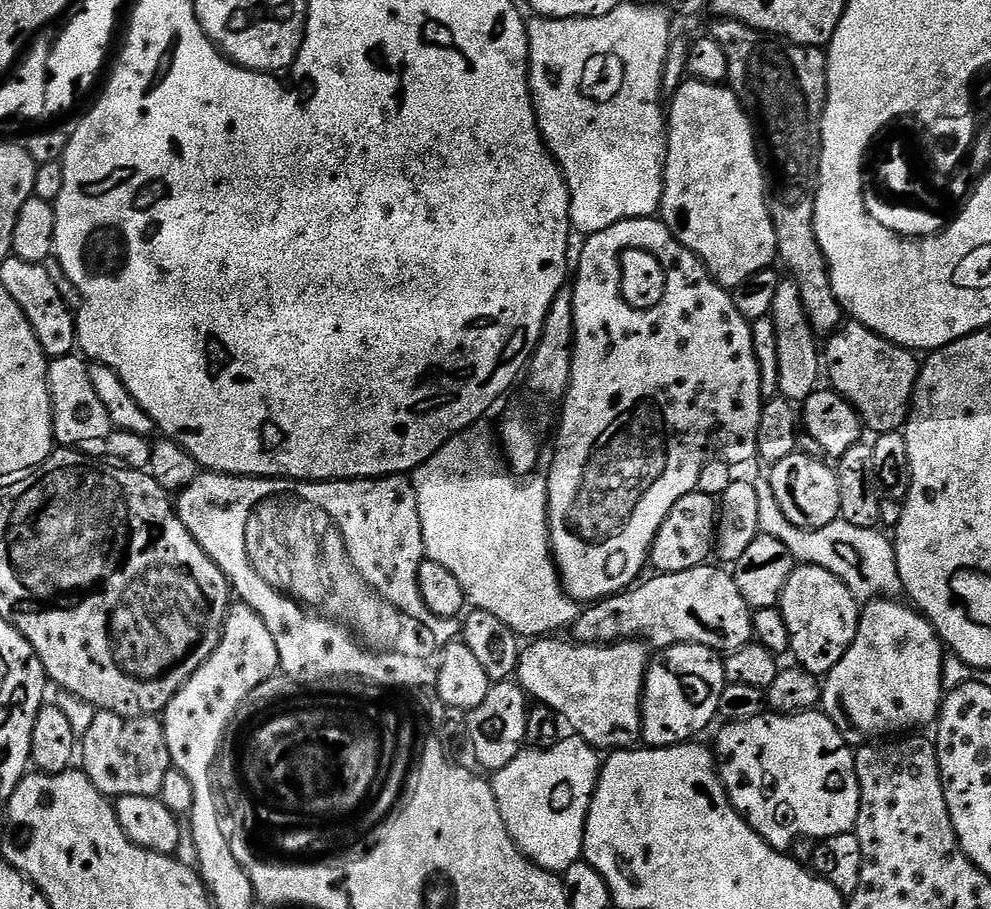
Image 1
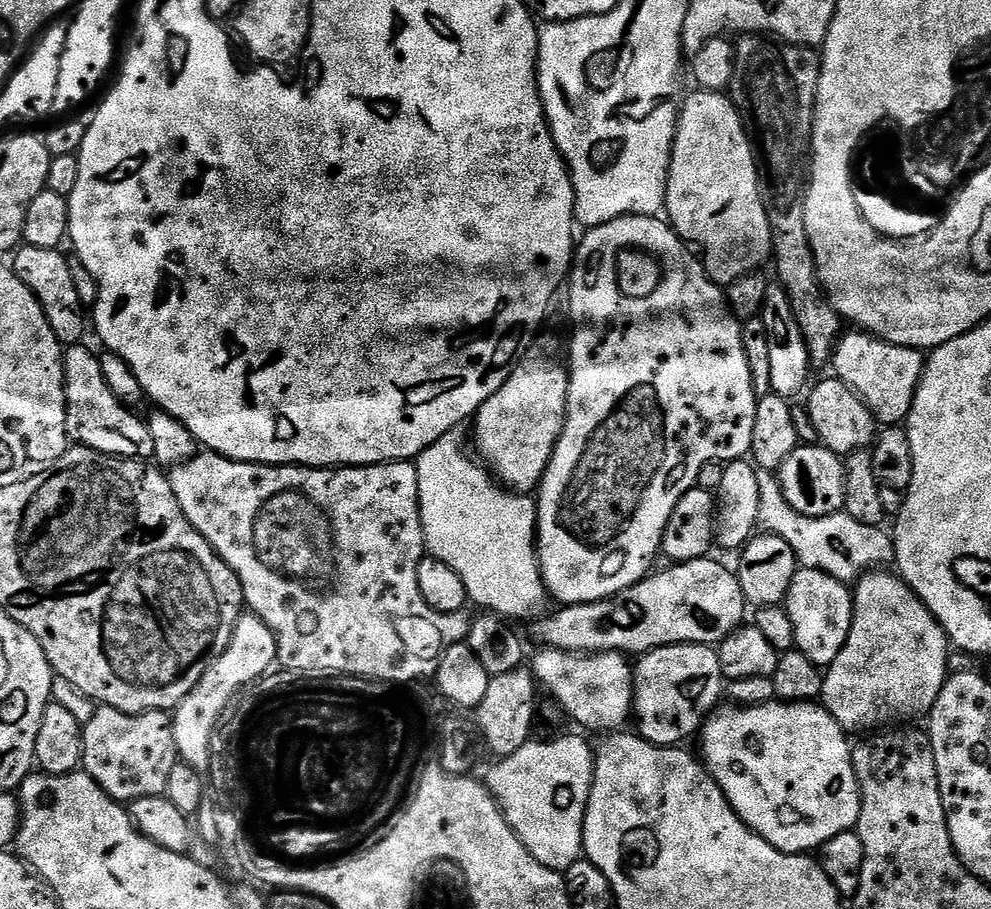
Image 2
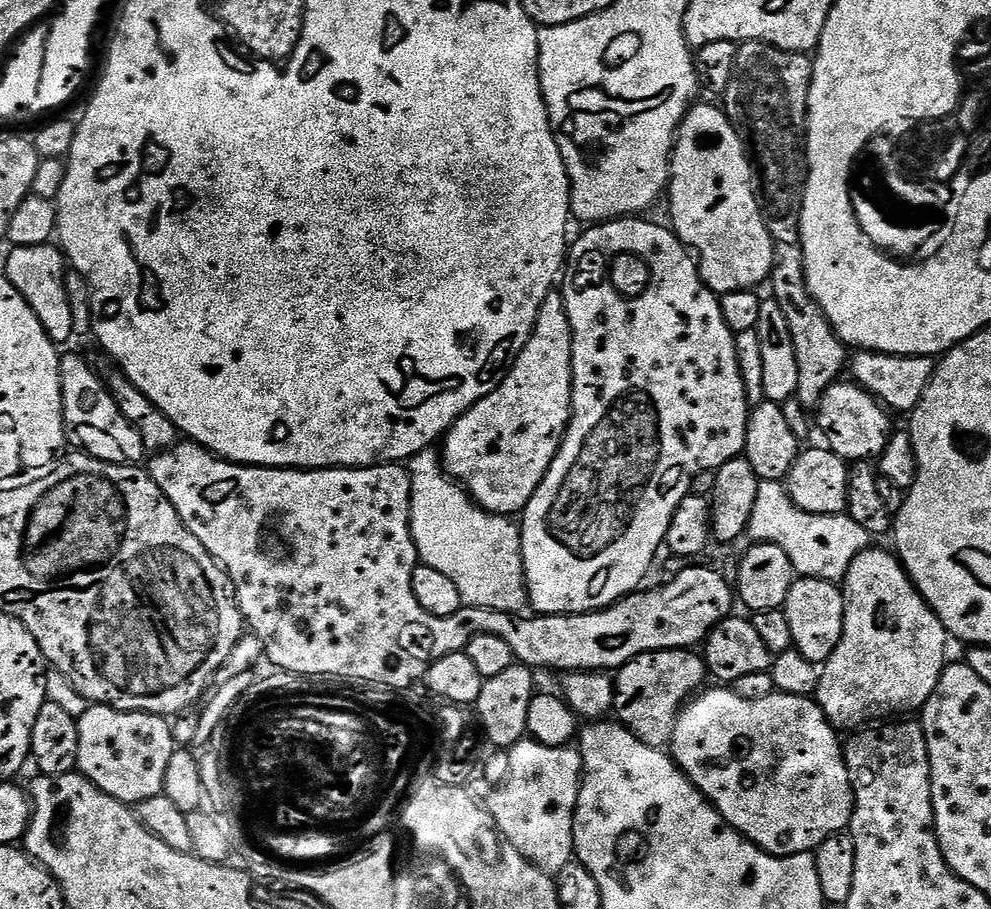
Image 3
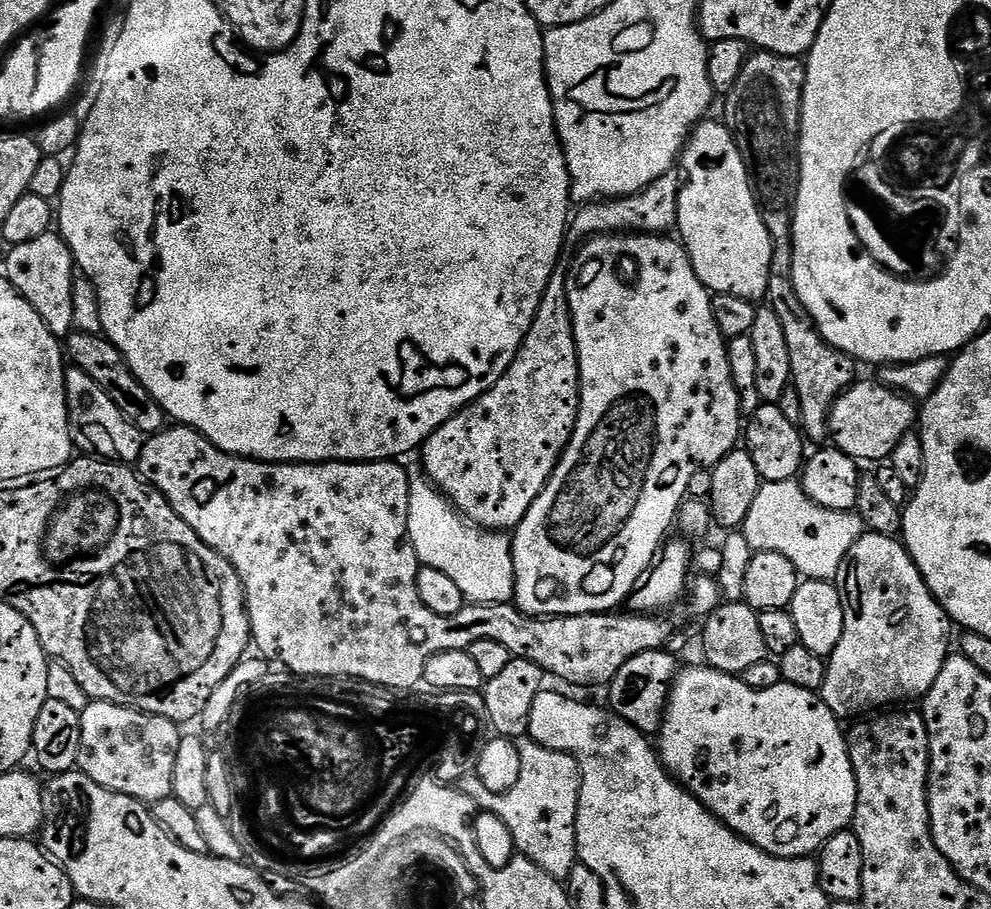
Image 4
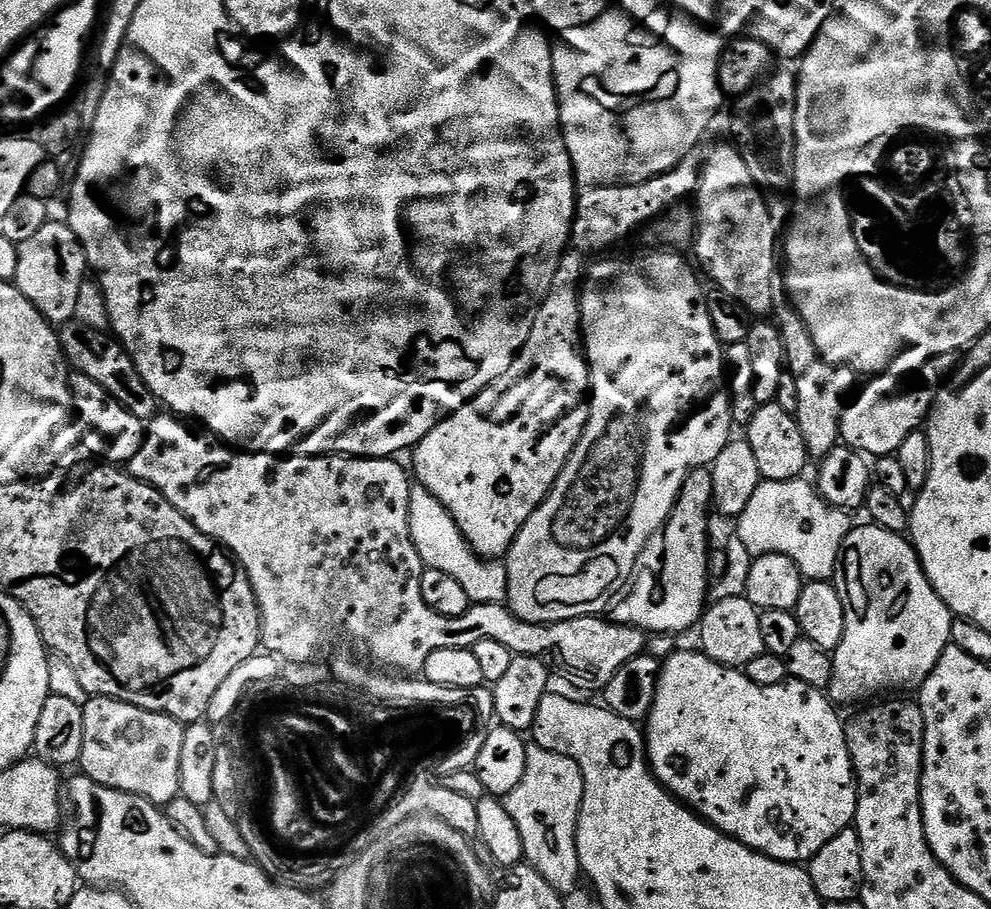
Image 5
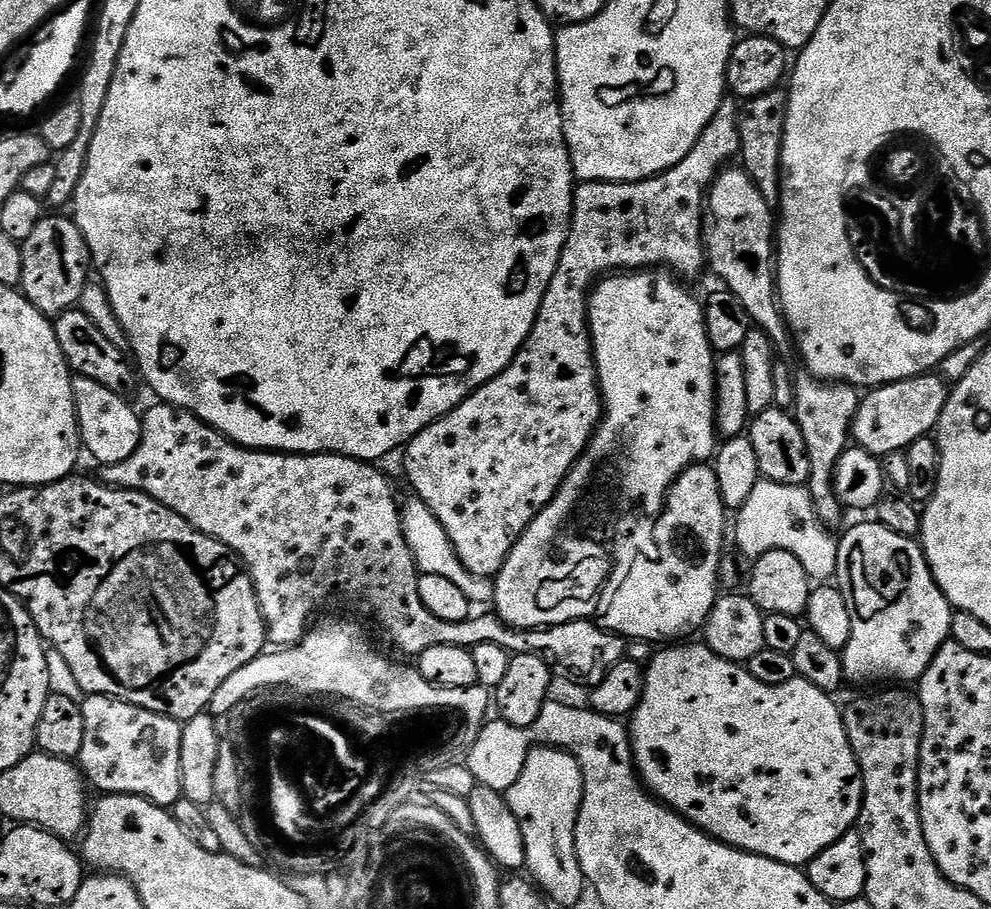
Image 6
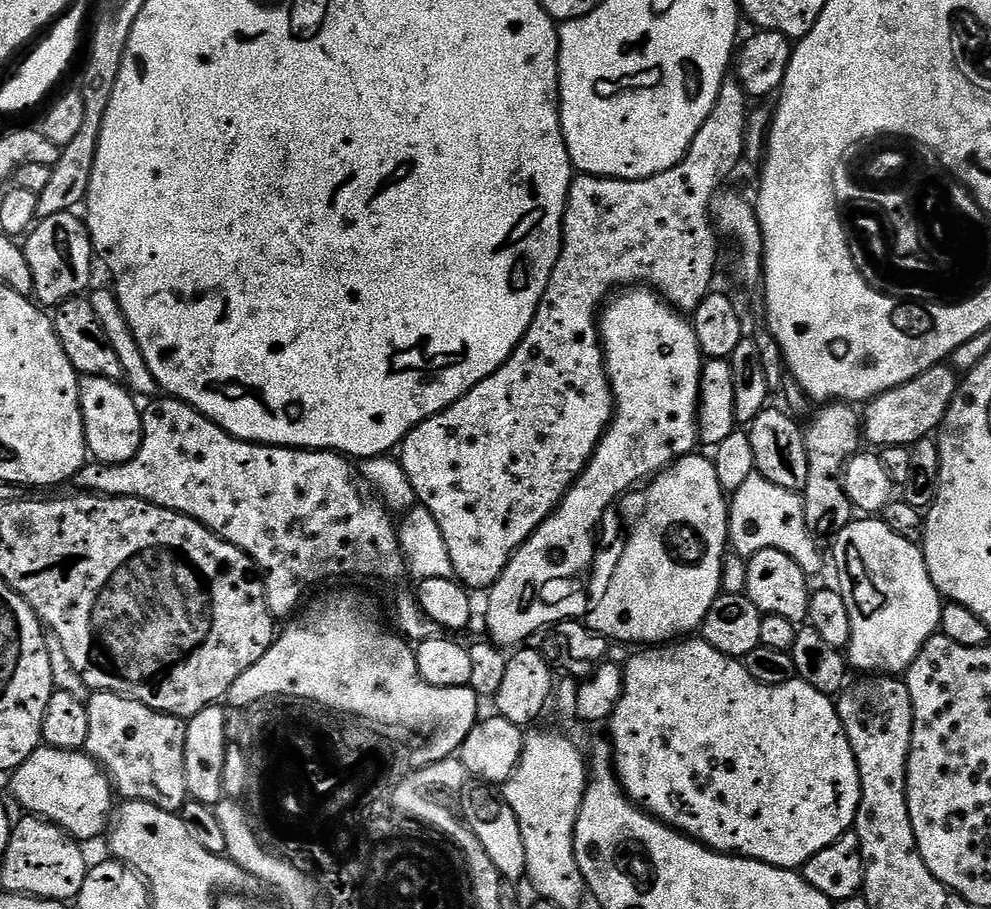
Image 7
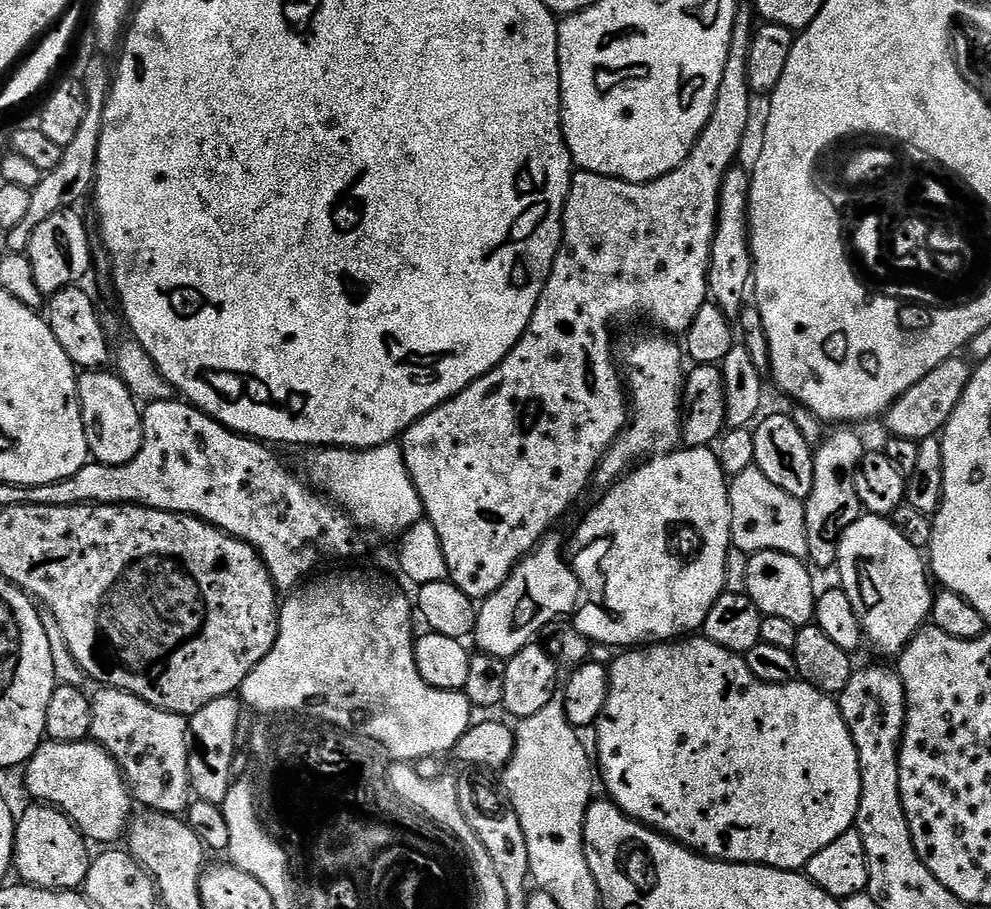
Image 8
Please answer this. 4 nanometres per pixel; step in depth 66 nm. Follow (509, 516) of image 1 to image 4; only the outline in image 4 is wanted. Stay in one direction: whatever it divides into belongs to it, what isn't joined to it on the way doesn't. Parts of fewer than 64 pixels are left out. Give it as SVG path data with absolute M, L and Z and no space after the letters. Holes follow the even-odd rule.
M409 467L407 473L410 486L408 537L421 565L447 574L458 590L462 590L469 605L509 603L516 594L511 539L504 532L478 528L465 520L453 508L451 500L428 479L423 467Z

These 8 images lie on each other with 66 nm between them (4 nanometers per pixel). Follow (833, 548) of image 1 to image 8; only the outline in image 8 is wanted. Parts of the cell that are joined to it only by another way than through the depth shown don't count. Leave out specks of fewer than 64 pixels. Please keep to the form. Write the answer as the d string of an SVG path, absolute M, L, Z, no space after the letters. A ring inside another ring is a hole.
M755 466L731 477L728 490L732 507L732 543L747 554L754 552L781 552L801 558L808 555L804 505L786 490L778 490L762 470Z

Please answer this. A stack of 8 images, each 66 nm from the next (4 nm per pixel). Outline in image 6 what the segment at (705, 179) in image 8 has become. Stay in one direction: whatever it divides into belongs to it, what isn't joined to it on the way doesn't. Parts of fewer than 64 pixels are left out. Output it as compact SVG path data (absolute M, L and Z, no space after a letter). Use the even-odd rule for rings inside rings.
M725 99L714 118L706 126L706 130L694 142L690 154L682 158L680 164L675 164L670 170L661 172L659 176L651 176L649 180L635 180L632 184L609 184L606 180L590 180L575 185L572 197L572 224L568 227L566 246L562 250L562 258L558 262L558 270L554 270L554 278L550 278L550 286L542 298L542 306L538 310L538 318L526 338L524 347L510 362L510 366L502 374L498 374L489 382L470 393L464 401L450 414L440 420L434 421L426 430L422 430L403 449L404 472L408 475L408 484L413 488L415 499L426 502L426 506L438 518L442 530L450 538L462 566L470 570L475 576L494 578L502 570L510 550L519 542L521 534L534 522L537 514L543 510L556 496L556 491L570 474L577 460L588 447L597 424L602 419L602 393L596 378L596 358L592 355L592 334L588 330L588 297L594 285L605 274L616 274L621 270L671 270L673 273L684 276L696 276L706 268L706 245L704 243L704 230L706 227L706 197L717 176L720 175L727 160L736 160L740 151L740 109L741 105L735 99Z

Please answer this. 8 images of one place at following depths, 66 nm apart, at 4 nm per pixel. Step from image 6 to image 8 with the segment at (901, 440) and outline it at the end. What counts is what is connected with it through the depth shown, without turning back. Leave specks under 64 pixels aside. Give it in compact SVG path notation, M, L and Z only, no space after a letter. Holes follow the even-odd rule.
M954 355L942 362L942 366L934 366L934 370L930 370L930 374L922 378L922 382L910 386L906 394L902 394L888 407L886 421L888 420L889 433L892 436L919 442L943 433L946 422L950 414L954 414L954 406L958 406L958 398L962 398L974 371L967 359L960 359L964 358Z

